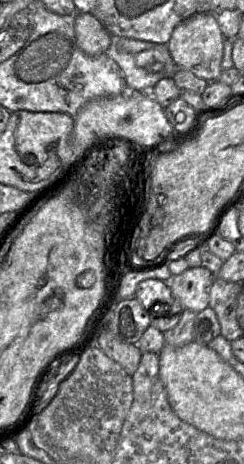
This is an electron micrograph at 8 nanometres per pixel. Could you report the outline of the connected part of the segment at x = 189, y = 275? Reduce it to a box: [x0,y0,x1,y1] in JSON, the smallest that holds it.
[168,266,215,312]

